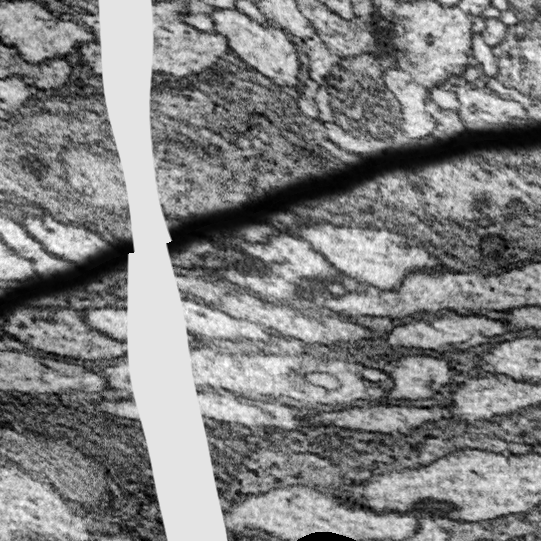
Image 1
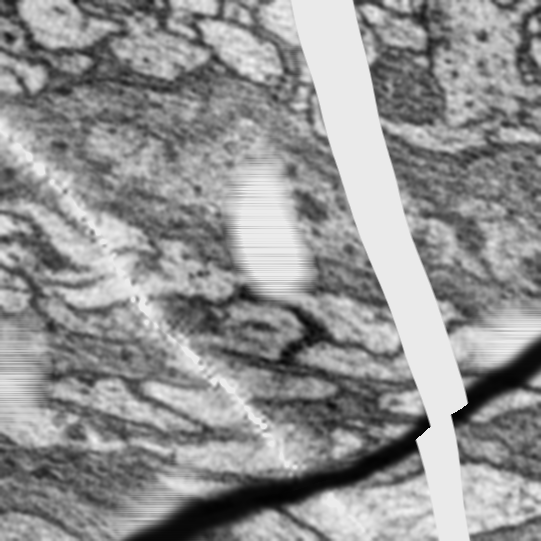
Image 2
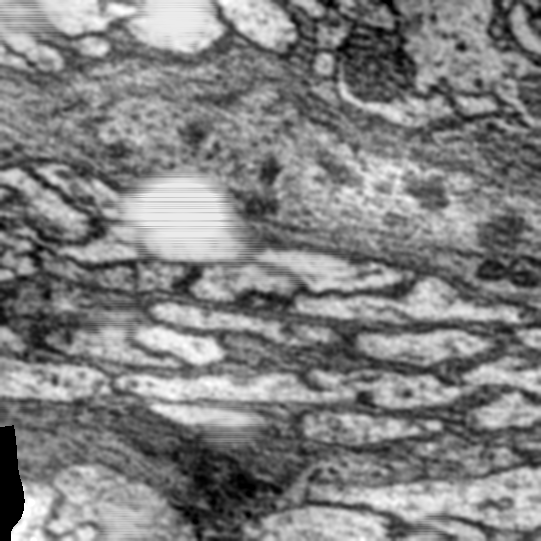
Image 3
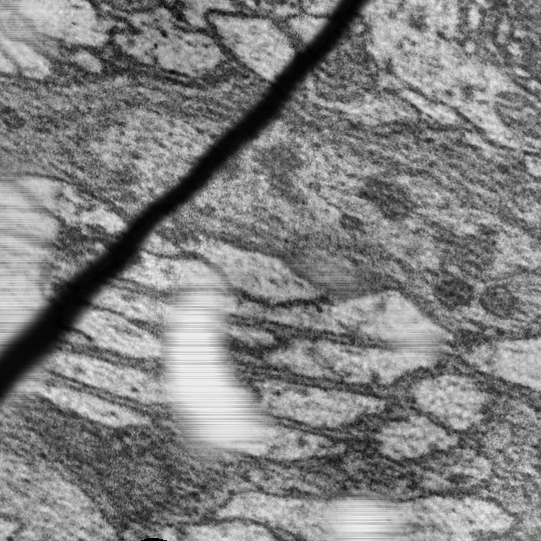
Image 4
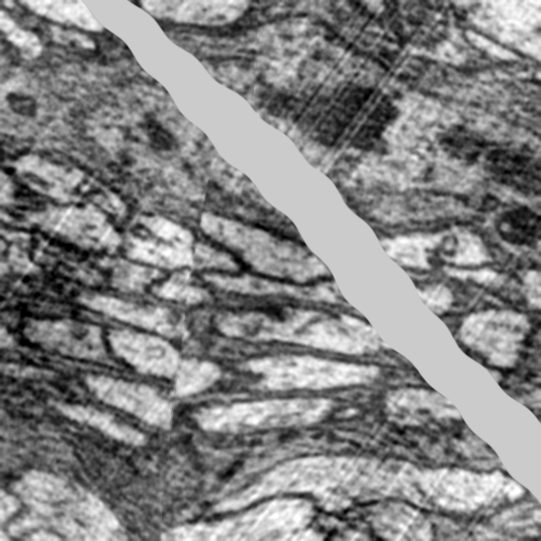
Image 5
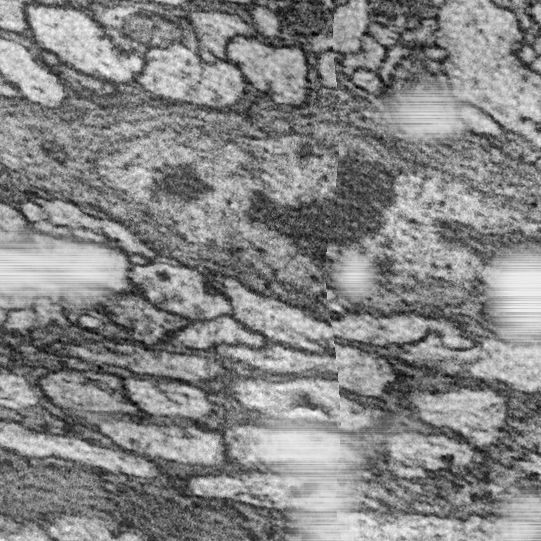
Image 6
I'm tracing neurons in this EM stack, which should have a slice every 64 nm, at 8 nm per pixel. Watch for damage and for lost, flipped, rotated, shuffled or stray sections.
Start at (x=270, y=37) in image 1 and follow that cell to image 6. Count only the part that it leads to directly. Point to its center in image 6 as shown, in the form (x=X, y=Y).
(x=280, y=73)

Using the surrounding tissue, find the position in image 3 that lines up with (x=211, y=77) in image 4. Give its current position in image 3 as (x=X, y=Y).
(x=204, y=49)

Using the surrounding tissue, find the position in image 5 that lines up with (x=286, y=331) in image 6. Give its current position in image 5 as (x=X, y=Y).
(x=250, y=254)

